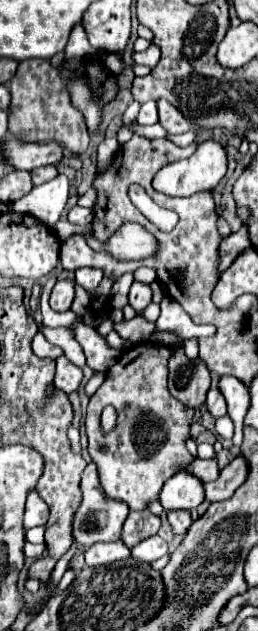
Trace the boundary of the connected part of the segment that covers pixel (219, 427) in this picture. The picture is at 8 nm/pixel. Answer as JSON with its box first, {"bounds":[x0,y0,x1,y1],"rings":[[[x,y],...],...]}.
{"bounds":[215,416,233,440],"rings":[[[229,416],[219,418],[217,424],[215,424],[215,430],[217,430],[217,434],[219,434],[221,438],[231,440],[231,436],[233,436],[233,422],[231,422],[231,418],[229,418]]]}

